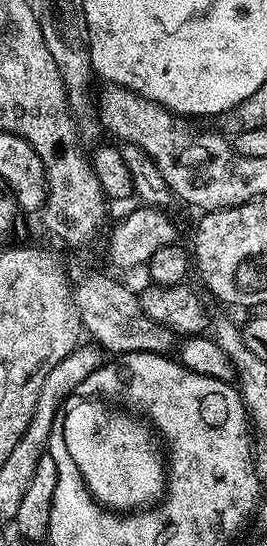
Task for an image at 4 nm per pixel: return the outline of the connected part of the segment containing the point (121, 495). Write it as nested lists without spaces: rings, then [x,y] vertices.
[[[81,399],[74,403],[71,409],[69,407],[64,412],[59,431],[63,434],[67,453],[77,464],[92,496],[100,504],[117,511],[129,511],[152,502],[149,500],[153,498],[156,500],[165,489],[165,467],[160,456],[158,459],[146,431],[129,417],[107,413],[97,405],[98,402]]]

